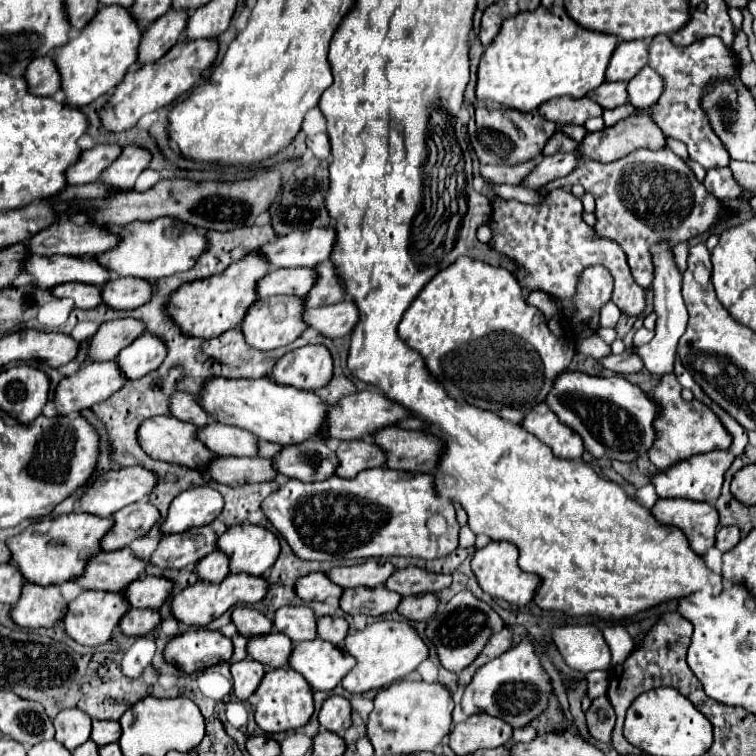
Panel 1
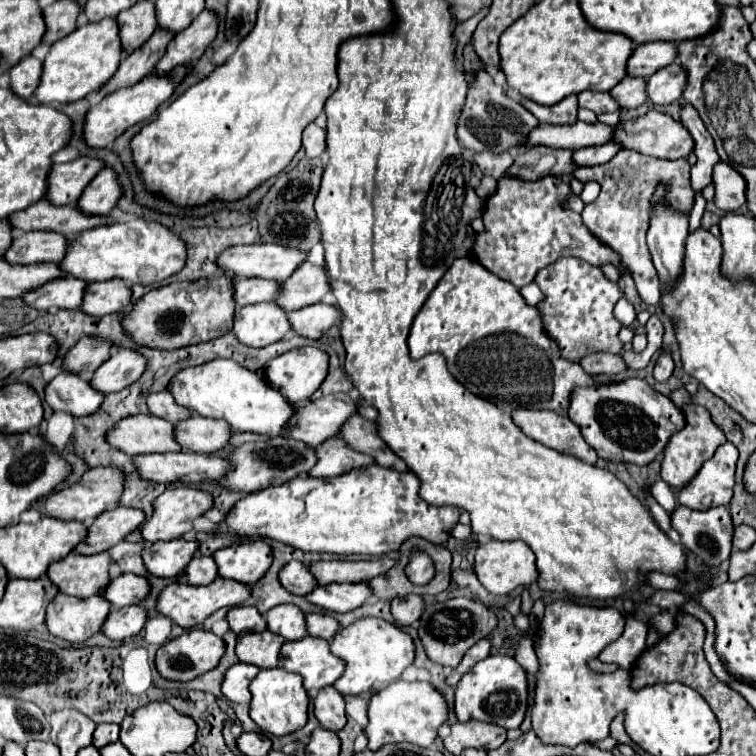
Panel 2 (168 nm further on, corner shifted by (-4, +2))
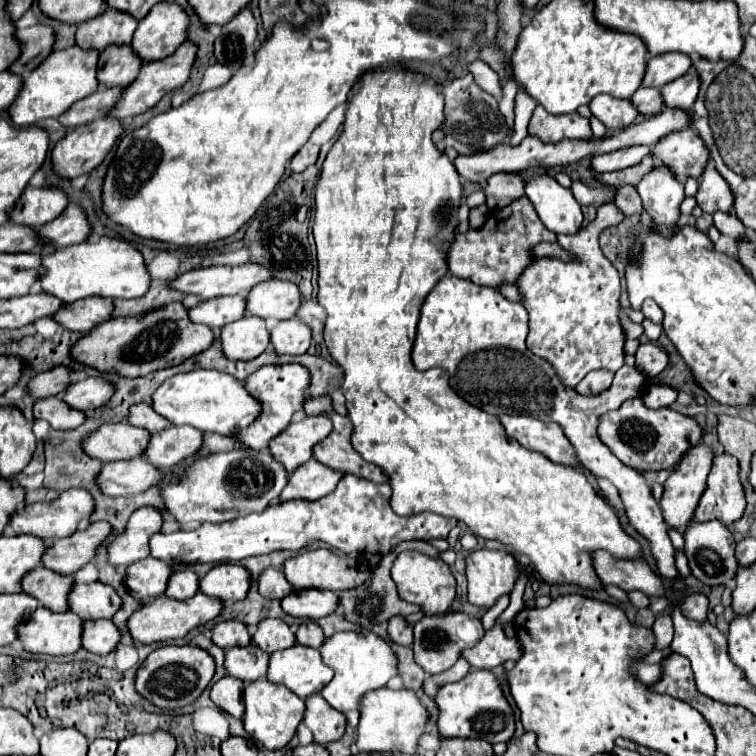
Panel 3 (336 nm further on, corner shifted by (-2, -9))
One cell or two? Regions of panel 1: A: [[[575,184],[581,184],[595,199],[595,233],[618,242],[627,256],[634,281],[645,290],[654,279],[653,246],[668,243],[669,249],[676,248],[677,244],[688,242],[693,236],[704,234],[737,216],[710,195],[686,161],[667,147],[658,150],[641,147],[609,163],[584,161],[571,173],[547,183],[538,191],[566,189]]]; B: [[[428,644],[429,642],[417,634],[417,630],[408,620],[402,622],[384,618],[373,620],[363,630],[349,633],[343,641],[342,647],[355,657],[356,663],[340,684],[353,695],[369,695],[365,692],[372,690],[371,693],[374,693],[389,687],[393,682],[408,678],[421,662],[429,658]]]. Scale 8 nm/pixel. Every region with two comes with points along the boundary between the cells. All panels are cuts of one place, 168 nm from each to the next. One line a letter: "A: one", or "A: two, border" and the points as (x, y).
A: one
B: one

